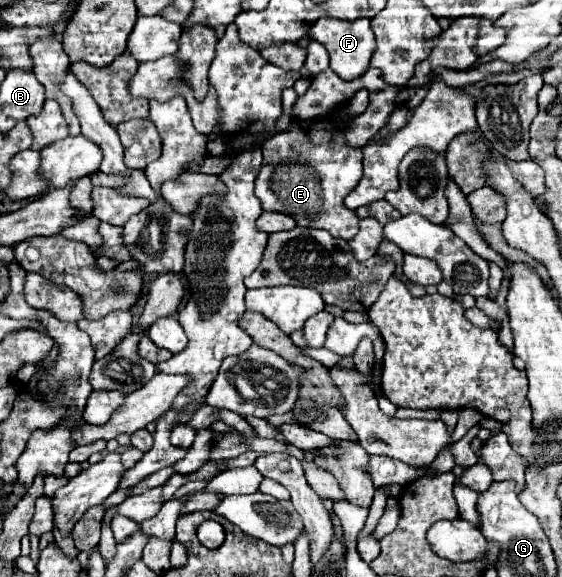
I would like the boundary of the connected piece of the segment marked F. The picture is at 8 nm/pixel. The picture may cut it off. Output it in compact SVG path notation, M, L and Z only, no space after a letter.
M322 17L310 27L308 35L310 35L310 39L314 39L326 47L326 51L330 55L330 69L344 81L352 81L360 75L364 75L366 69L370 67L370 57L376 51L374 33L370 29L368 19L358 19L358 21L350 23L350 21L342 21L342 19Z

